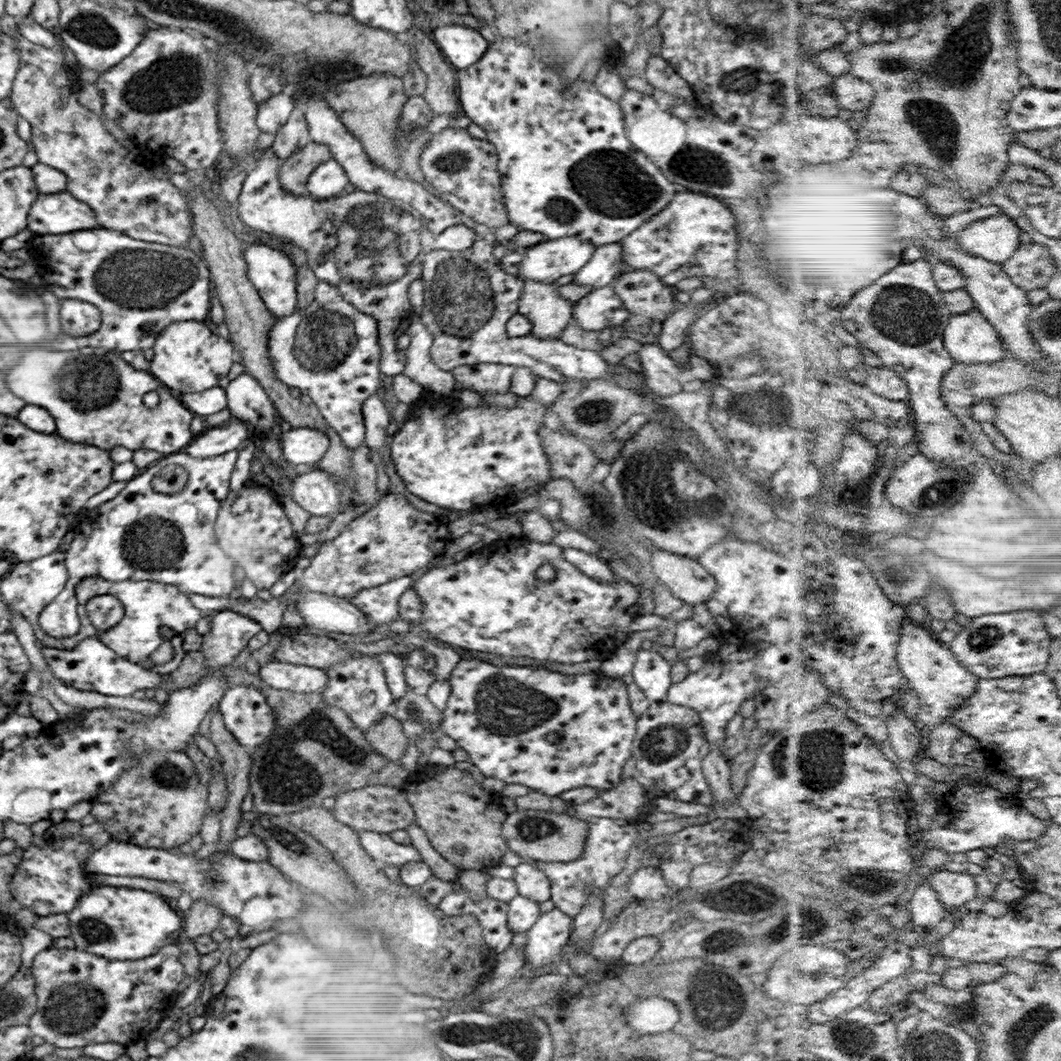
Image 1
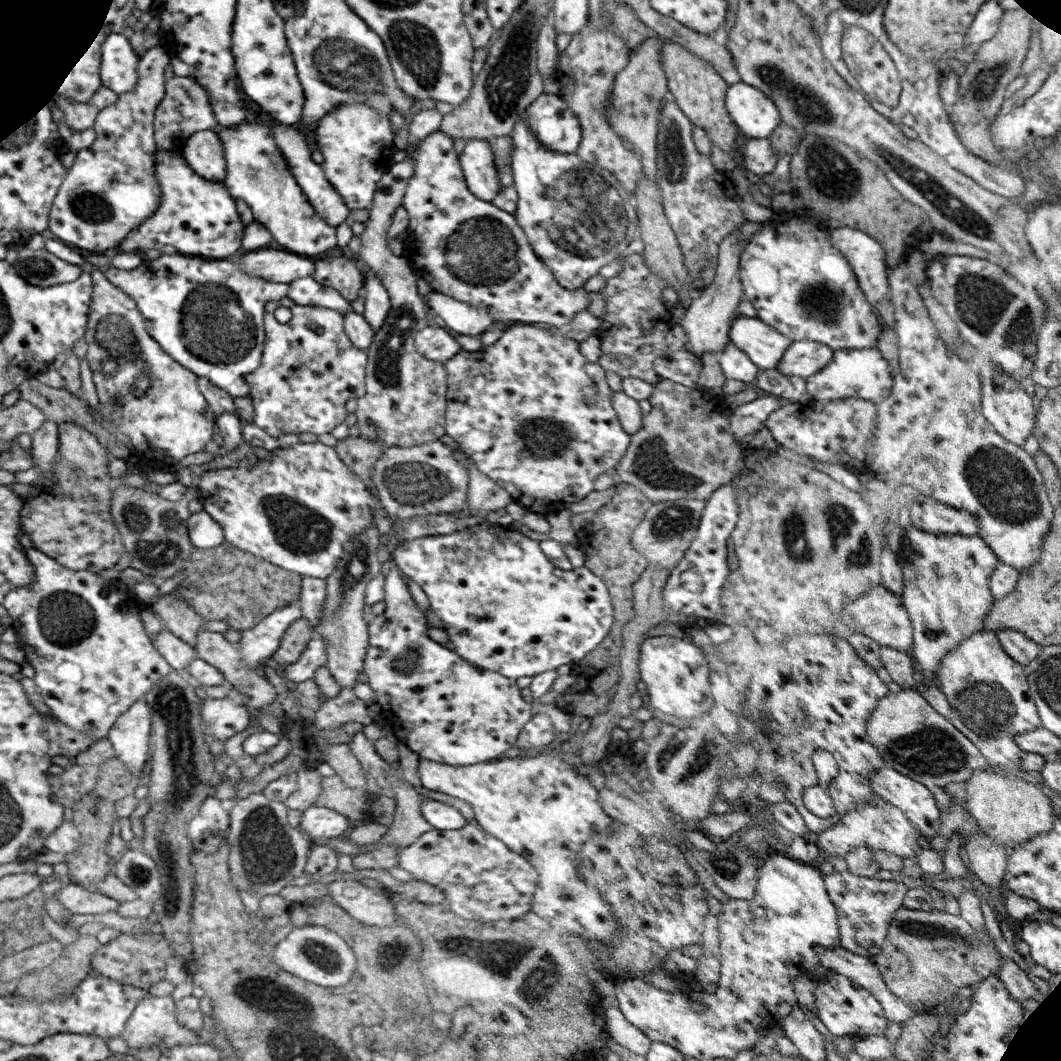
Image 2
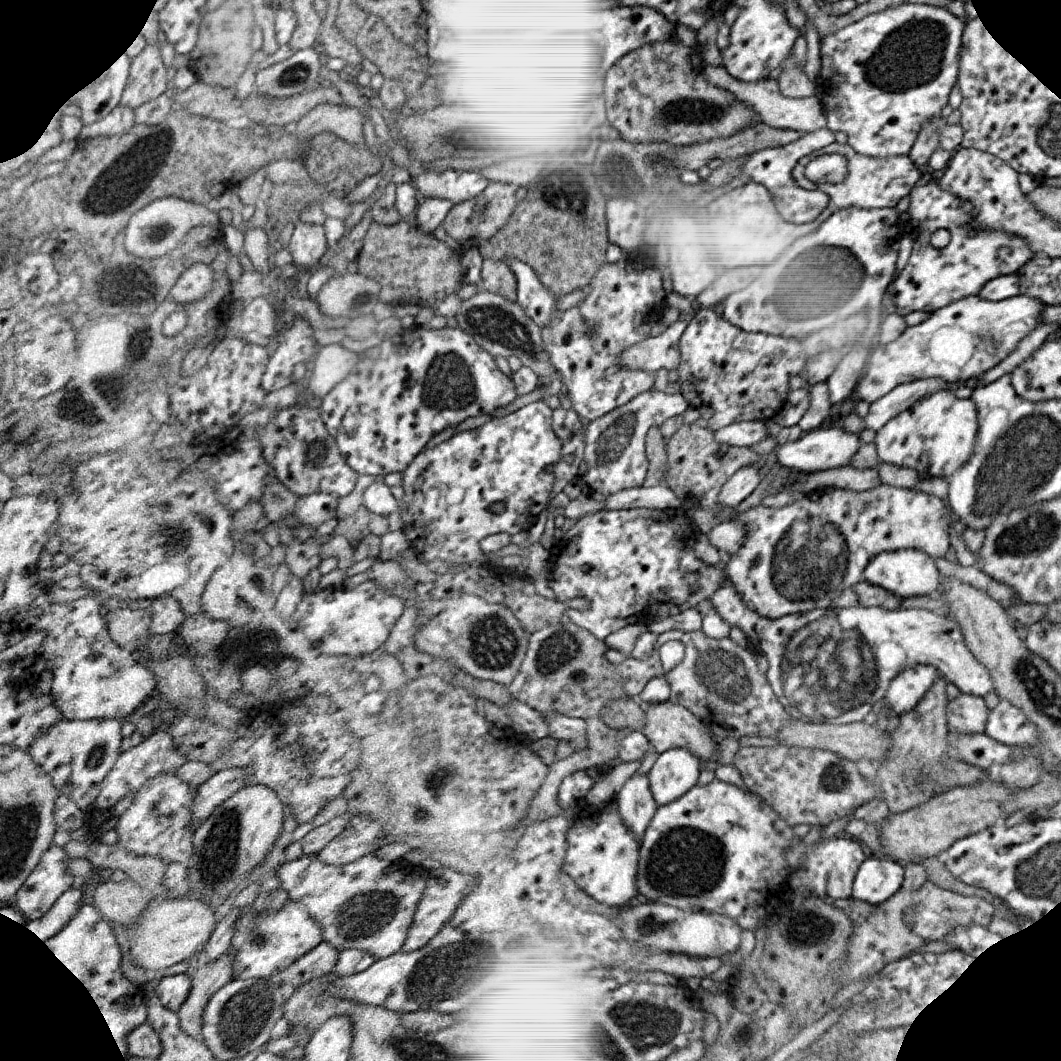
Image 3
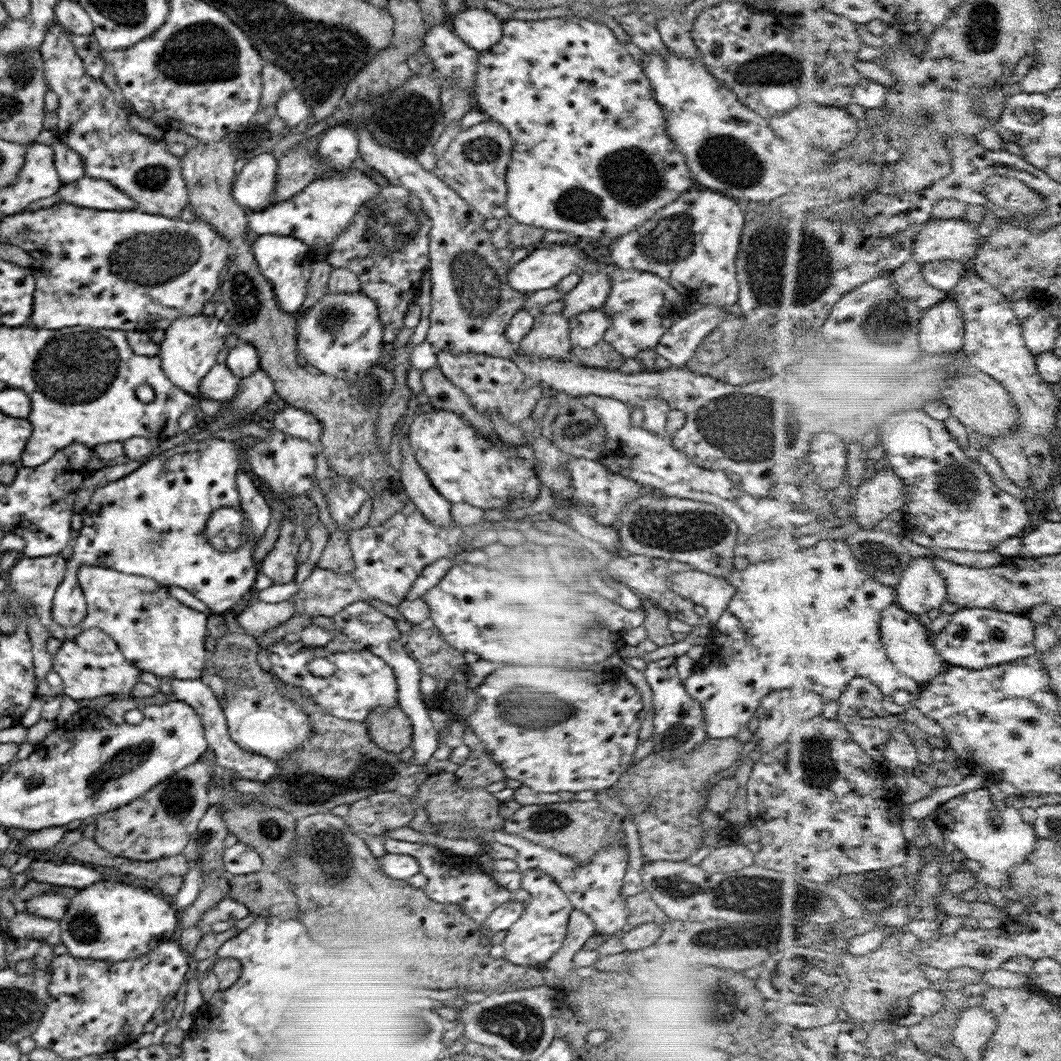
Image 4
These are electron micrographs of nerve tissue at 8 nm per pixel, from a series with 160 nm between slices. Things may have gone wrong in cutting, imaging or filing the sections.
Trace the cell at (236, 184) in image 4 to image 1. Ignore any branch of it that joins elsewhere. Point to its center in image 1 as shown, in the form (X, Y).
(375, 251)

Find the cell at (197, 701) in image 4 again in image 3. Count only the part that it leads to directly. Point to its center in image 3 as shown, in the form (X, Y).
(772, 167)

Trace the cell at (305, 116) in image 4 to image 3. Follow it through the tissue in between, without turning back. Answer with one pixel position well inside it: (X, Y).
(1008, 725)

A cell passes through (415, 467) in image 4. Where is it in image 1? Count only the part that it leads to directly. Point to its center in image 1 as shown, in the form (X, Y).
(376, 416)

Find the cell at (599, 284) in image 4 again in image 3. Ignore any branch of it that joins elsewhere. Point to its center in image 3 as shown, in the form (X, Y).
(636, 803)

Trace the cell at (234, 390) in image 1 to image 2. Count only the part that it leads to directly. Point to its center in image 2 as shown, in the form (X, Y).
(377, 301)

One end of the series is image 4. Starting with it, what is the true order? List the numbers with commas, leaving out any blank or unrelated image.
4, 1, 3, 2

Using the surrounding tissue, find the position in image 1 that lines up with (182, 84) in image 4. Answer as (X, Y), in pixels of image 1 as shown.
(163, 109)

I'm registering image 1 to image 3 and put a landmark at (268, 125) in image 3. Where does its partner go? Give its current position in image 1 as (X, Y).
(485, 1014)

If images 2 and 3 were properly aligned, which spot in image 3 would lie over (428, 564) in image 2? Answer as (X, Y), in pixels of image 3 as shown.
(532, 432)

